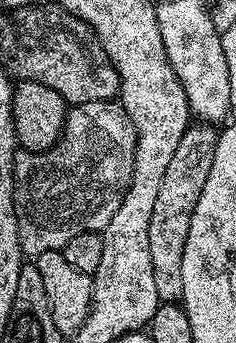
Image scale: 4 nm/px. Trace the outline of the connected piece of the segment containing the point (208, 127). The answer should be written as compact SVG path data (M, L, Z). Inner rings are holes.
M191 123L184 135L180 135L180 143L168 163L168 171L164 171L163 181L160 182L160 192L152 206L152 220L148 222L148 259L152 259L152 280L156 283L159 302L178 303L182 300L184 243L188 240L188 227L192 227L192 211L196 211L196 202L200 200L200 191L204 191L208 171L212 171L212 155L216 155L218 134L219 130L213 124Z

